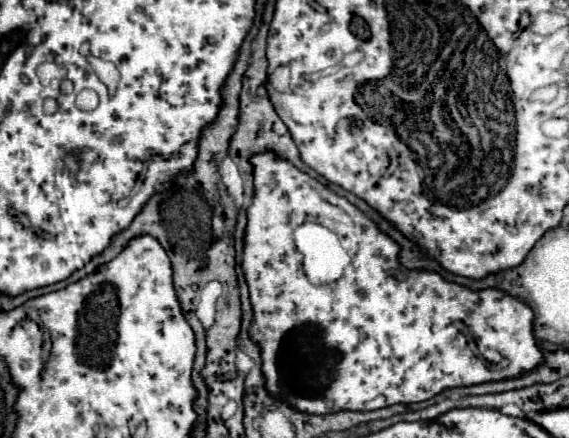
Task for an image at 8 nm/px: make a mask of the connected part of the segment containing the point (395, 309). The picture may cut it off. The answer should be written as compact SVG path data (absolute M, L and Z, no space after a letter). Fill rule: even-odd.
M264 152L256 154L250 160L254 164L254 200L252 206L248 208L248 226L246 226L246 238L244 238L244 258L242 258L242 270L246 274L246 282L250 288L250 300L254 306L254 320L252 320L252 336L260 344L262 350L262 372L266 376L266 388L268 392L290 404L292 408L308 414L328 414L328 412L338 412L338 410L378 410L384 406L392 406L398 402L410 404L410 402L422 402L430 400L432 396L440 394L446 388L454 386L472 386L472 384L482 384L482 382L492 382L492 380L504 380L504 378L514 378L524 372L530 372L538 364L544 362L542 352L536 346L534 334L532 334L532 320L534 314L532 310L518 298L486 288L480 292L472 292L464 286L458 286L454 282L446 282L434 272L416 272L416 270L406 270L398 262L398 244L382 234L372 220L368 220L356 206L352 206L346 198L330 192L326 186L322 186L318 180L310 178L308 174L300 172L296 166L290 162L278 158L274 152ZM306 218L314 218L314 222L322 222L322 226L330 226L330 230L338 230L342 234L342 246L346 246L346 252L350 254L350 270L334 282L334 286L306 286L306 278L302 278L302 266L298 266L298 254L294 254L294 246L290 246L290 226L294 222L306 222Z

